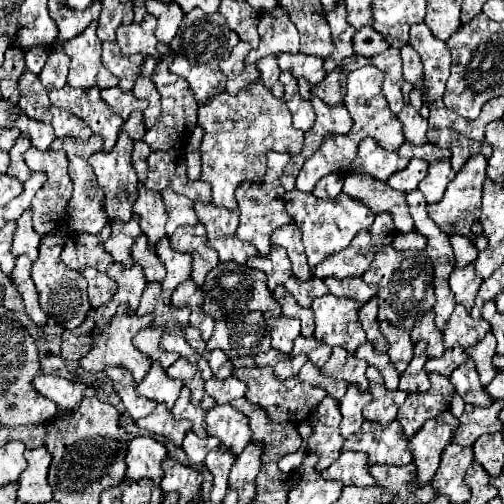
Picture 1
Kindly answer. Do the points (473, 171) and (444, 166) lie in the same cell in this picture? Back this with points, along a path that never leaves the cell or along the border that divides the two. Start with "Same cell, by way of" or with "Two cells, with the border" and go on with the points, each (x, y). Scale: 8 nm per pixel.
Two cells, with the border (427, 204), (435, 204), (442, 200), (448, 184), (456, 177), (456, 173)

